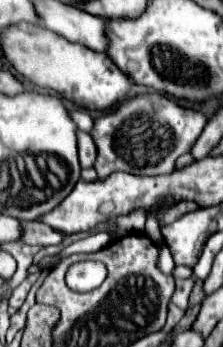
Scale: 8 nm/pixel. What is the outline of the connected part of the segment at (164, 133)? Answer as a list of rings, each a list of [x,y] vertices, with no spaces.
[[[144,93],[126,99],[116,111],[94,119],[90,131],[98,147],[94,169],[98,177],[100,171],[126,171],[134,175],[172,173],[176,159],[192,151],[206,121],[204,113],[178,105],[176,99],[166,93]]]

